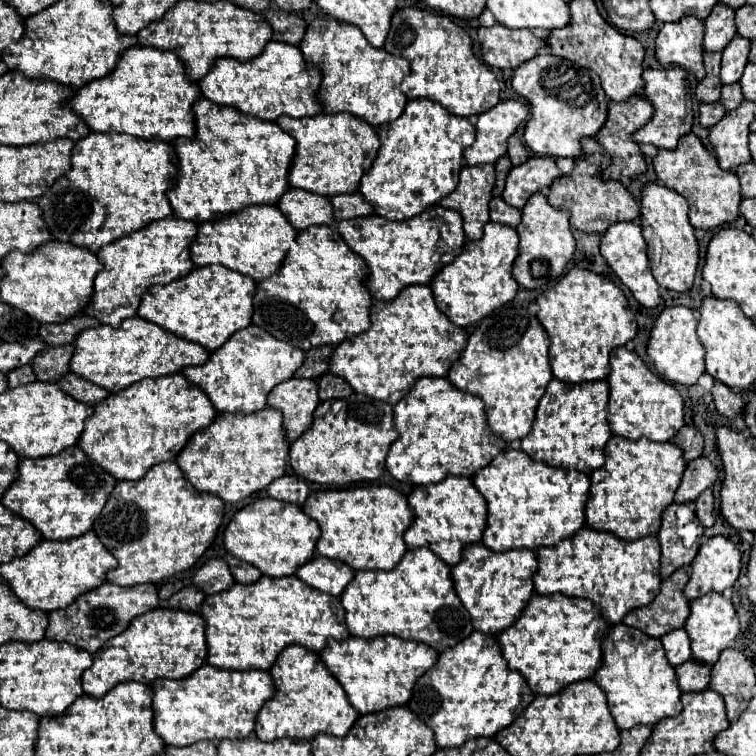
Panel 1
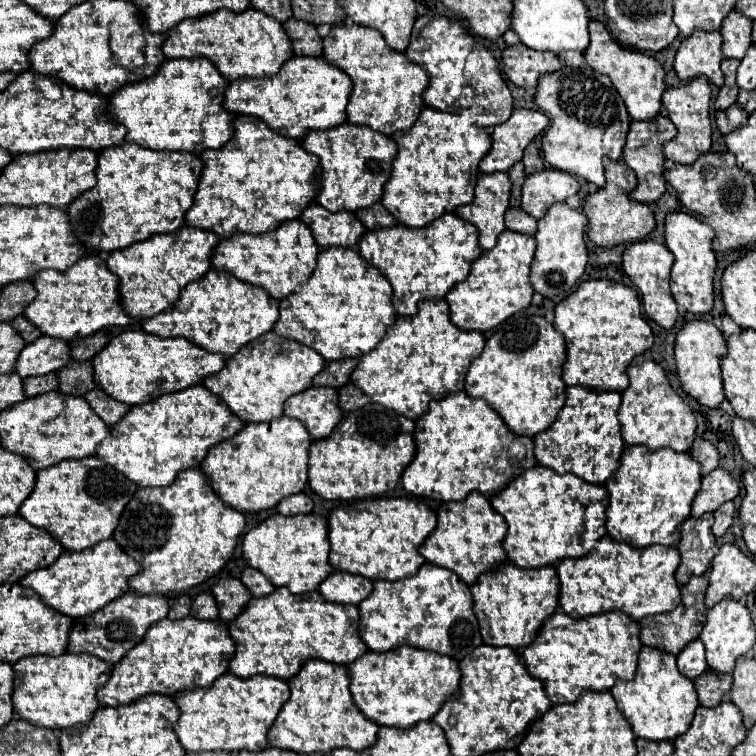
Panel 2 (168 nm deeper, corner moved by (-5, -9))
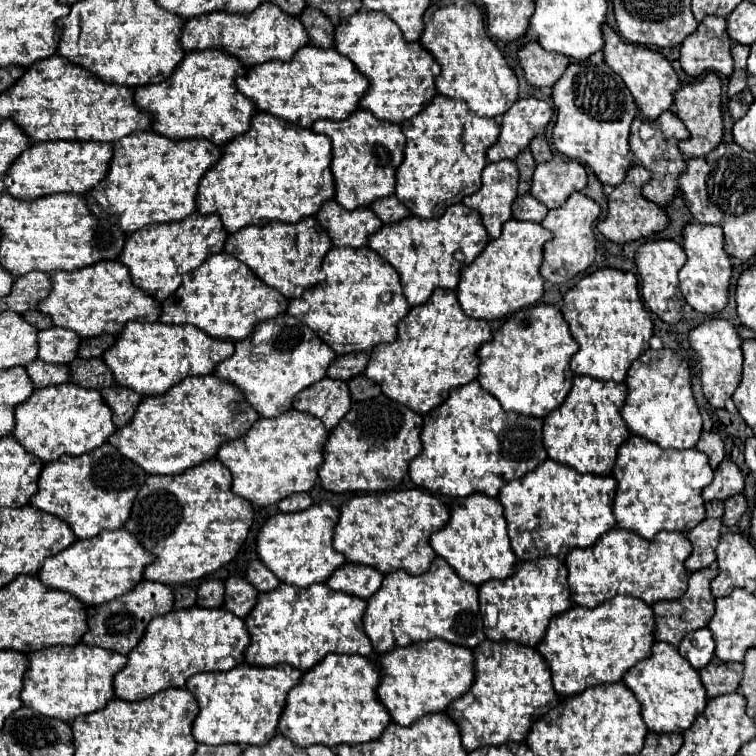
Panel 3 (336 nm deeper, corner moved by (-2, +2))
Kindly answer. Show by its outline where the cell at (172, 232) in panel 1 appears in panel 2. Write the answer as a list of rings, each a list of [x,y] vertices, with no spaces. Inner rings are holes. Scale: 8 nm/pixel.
[[[183,226],[177,232],[155,234],[139,244],[127,246],[123,250],[113,250],[107,258],[107,266],[121,280],[119,292],[125,312],[133,318],[151,318],[177,302],[181,290],[187,284],[199,280],[205,276],[205,272],[209,272],[211,256],[219,240],[221,238],[211,230]]]

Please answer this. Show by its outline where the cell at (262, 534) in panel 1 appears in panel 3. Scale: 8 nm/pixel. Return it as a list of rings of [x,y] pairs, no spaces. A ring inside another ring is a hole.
[[[328,503],[312,505],[302,513],[276,513],[270,517],[256,535],[256,551],[264,565],[288,585],[308,587],[312,583],[324,583],[334,569],[346,563],[346,559],[334,551],[332,533],[338,521],[338,509]]]

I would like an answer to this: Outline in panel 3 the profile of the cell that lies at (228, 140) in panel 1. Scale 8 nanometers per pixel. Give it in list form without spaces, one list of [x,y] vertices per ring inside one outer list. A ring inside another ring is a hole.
[[[256,111],[250,129],[228,141],[218,163],[204,173],[196,195],[198,213],[218,213],[228,233],[248,225],[266,225],[270,221],[296,223],[302,217],[310,217],[334,195],[330,151],[330,139],[324,135]]]

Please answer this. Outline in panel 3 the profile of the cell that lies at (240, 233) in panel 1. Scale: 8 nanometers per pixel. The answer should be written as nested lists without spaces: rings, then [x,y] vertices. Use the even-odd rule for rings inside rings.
[[[304,217],[298,223],[268,223],[264,227],[250,225],[240,229],[228,235],[224,253],[230,253],[238,261],[246,263],[258,279],[278,289],[288,299],[294,299],[300,297],[306,289],[318,285],[318,281],[324,281],[320,265],[330,247],[332,243],[330,237],[326,237],[326,229],[320,227],[318,231],[314,217]]]

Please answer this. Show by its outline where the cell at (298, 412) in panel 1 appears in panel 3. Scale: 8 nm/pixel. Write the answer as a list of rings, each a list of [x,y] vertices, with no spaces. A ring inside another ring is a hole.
[[[324,377],[318,383],[300,391],[294,397],[292,407],[318,417],[324,423],[324,427],[332,431],[350,409],[348,383]]]

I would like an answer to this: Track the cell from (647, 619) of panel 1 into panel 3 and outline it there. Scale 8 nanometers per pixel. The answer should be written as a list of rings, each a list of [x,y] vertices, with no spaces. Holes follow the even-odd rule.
[[[712,567],[700,569],[700,571],[690,575],[688,591],[680,599],[676,599],[676,601],[658,601],[658,603],[652,605],[654,617],[656,617],[656,629],[654,629],[654,639],[656,641],[666,641],[666,643],[678,645],[686,633],[708,625],[710,617],[714,615],[714,597],[710,593],[710,581],[716,575],[718,575],[718,571],[712,569]]]

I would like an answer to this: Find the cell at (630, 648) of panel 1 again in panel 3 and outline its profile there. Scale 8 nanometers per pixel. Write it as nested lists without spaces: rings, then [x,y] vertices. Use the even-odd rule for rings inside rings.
[[[654,643],[652,655],[638,665],[634,665],[626,677],[622,679],[624,685],[634,693],[634,697],[642,705],[642,719],[646,727],[654,733],[682,733],[686,731],[696,715],[700,715],[708,703],[706,689],[700,681],[700,675],[696,669],[686,663],[684,657],[680,657],[678,649],[674,645],[666,643]]]

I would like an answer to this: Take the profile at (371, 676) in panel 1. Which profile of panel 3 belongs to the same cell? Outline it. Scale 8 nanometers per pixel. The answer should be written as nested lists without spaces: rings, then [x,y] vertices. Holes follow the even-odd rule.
[[[442,639],[418,641],[374,655],[374,663],[380,667],[380,683],[376,687],[378,701],[388,709],[392,721],[404,727],[428,713],[444,711],[456,697],[470,689],[474,677],[472,651]]]

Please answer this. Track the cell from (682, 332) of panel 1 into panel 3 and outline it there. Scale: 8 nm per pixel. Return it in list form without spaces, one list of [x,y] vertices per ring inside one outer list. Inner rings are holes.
[[[708,319],[694,327],[688,333],[688,343],[692,351],[698,355],[700,363],[700,383],[704,397],[712,407],[724,407],[724,401],[732,397],[734,389],[740,383],[740,371],[742,371],[742,351],[740,351],[740,335],[736,327],[724,319]]]

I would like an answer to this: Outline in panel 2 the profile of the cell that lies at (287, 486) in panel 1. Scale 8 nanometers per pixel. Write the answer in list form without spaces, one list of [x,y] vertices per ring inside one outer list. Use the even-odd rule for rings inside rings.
[[[297,494],[297,496],[287,496],[277,504],[277,512],[283,516],[297,516],[297,514],[309,514],[313,510],[313,502],[307,494]]]

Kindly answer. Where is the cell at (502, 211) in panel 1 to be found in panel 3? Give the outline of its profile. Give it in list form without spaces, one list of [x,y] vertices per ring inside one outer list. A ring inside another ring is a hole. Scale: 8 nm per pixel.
[[[518,197],[512,205],[512,217],[514,219],[524,219],[524,221],[534,221],[540,223],[546,217],[548,209],[540,205],[534,197]]]

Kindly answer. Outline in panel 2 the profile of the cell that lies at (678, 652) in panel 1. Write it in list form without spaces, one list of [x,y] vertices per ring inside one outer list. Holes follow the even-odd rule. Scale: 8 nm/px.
[[[693,640],[689,642],[681,654],[677,656],[677,666],[679,666],[679,672],[685,674],[687,678],[695,680],[697,676],[701,676],[707,668],[707,662],[705,662],[705,646],[701,640]]]

